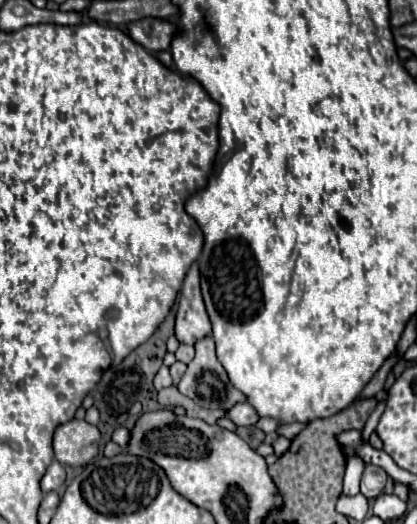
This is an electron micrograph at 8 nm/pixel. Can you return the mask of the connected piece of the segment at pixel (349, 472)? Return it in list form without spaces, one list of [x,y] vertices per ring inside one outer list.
[[[352,456],[348,460],[348,466],[346,466],[346,474],[344,474],[344,494],[348,496],[354,496],[358,494],[358,486],[360,486],[360,478],[362,478],[362,472],[364,472],[364,460],[360,456]]]

